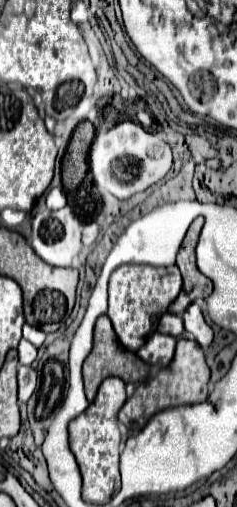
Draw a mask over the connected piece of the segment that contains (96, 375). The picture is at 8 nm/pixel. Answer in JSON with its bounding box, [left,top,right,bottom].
[84,316,148,402]

